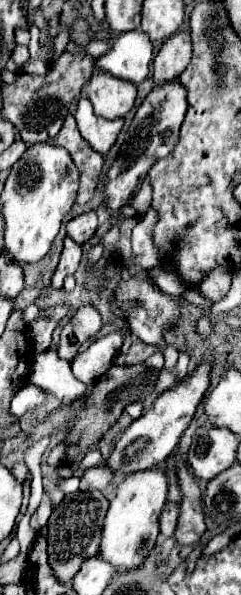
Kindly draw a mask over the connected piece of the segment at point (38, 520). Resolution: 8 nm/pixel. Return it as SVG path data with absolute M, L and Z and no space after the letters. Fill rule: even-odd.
M45 492L41 506L39 506L39 508L33 512L33 516L31 516L31 528L33 528L35 532L39 532L39 528L43 528L43 526L47 524L49 514L51 514L51 502L49 502L49 496L47 496L47 492Z

